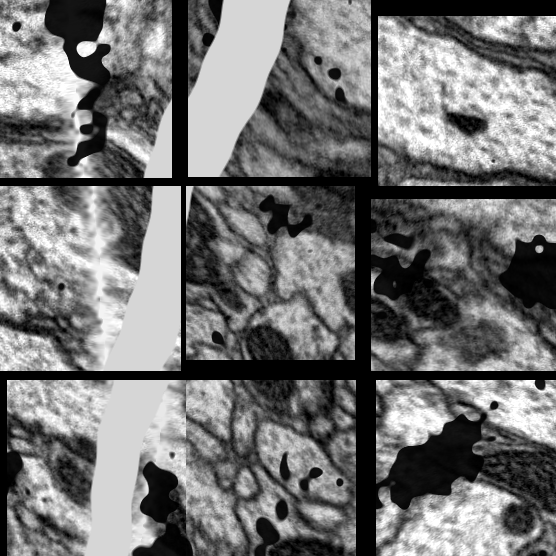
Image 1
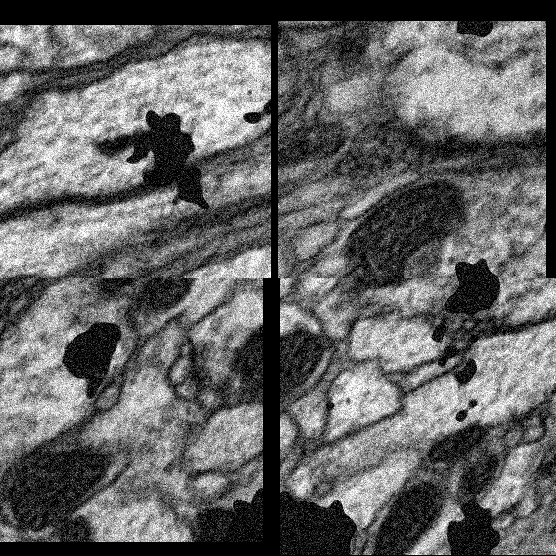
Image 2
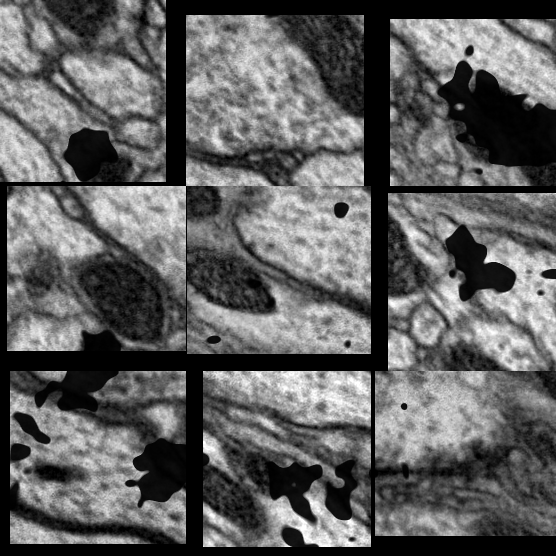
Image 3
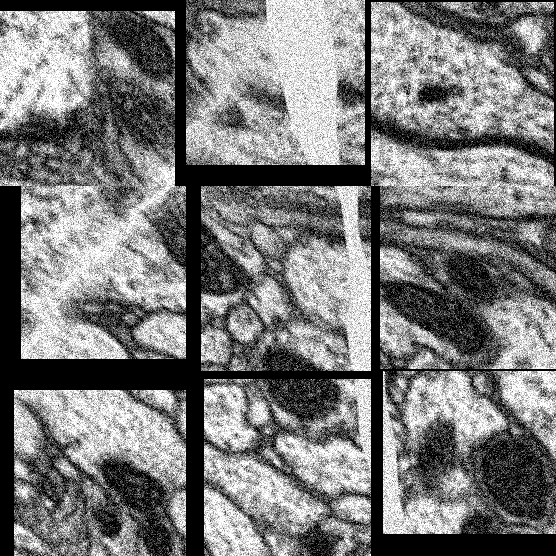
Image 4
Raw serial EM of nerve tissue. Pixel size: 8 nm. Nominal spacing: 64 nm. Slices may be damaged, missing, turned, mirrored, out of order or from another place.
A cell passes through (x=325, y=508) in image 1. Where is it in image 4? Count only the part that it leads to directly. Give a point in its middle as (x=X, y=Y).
(x=358, y=509)

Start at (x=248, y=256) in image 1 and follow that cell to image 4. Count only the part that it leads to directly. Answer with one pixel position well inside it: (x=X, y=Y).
(x=271, y=301)

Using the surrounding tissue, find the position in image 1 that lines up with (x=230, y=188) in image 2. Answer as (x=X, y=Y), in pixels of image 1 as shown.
(x=359, y=157)

